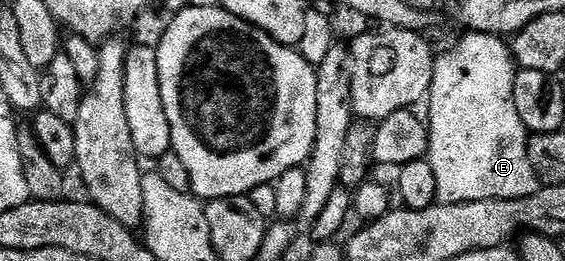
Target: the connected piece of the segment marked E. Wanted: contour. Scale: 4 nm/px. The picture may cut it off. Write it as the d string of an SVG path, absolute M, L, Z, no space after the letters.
M465 32L462 40L454 46L450 52L445 52L433 61L433 81L429 87L427 105L429 104L429 116L427 115L427 127L429 129L429 151L427 161L435 174L435 190L437 200L443 204L462 204L463 202L475 202L476 200L514 200L515 198L527 198L539 190L539 181L535 170L531 166L529 157L530 133L523 126L523 118L519 118L519 110L515 110L513 101L513 87L518 69L510 45L502 37L483 34L482 32Z

